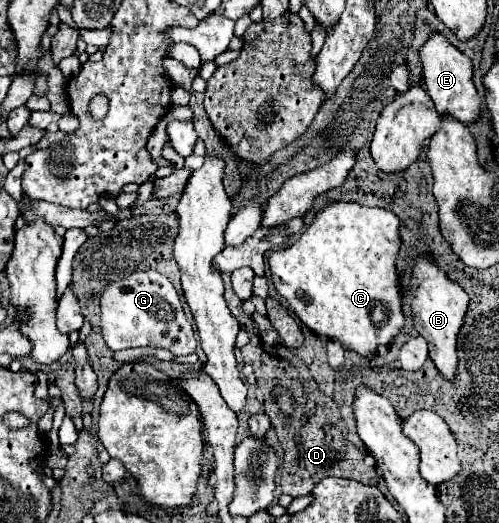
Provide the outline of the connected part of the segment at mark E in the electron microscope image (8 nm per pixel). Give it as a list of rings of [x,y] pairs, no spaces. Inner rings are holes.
[[[431,33],[429,39],[423,43],[419,57],[421,57],[421,65],[423,65],[425,91],[431,95],[437,111],[453,115],[455,119],[459,119],[465,125],[471,121],[477,121],[479,119],[479,95],[471,81],[471,77],[473,77],[471,59],[467,55],[463,55],[455,45],[451,45],[443,33]]]

